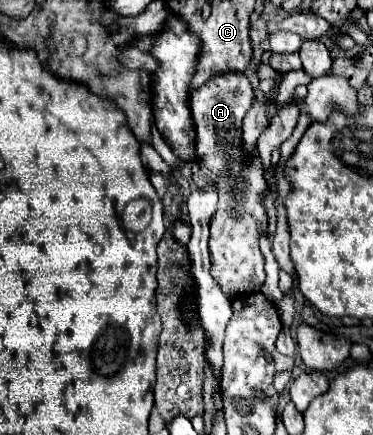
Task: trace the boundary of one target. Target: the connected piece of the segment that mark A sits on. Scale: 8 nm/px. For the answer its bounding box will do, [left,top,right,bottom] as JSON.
[190,73,268,295]

